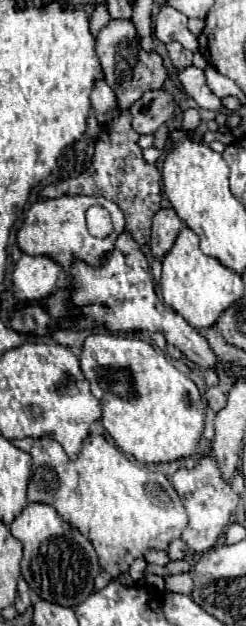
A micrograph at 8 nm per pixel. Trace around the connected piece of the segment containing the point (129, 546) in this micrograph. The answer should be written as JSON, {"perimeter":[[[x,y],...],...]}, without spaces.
{"perimeter":[[[88,435],[82,441],[82,449],[76,459],[70,459],[62,445],[50,437],[40,437],[32,445],[32,477],[28,483],[28,501],[54,505],[56,511],[82,535],[86,535],[100,557],[102,573],[96,577],[94,589],[106,587],[118,573],[128,571],[134,559],[142,557],[146,549],[166,549],[172,539],[178,539],[188,523],[186,509],[178,499],[172,483],[158,471],[152,471],[146,465],[130,461],[116,445],[106,441],[104,435]]]}

